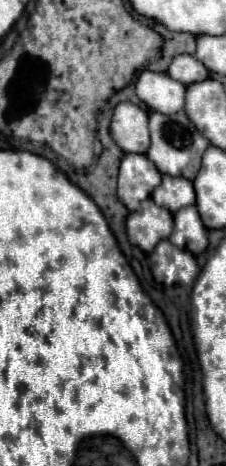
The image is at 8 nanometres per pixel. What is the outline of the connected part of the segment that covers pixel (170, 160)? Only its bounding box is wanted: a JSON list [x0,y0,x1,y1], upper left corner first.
[147,112,209,180]

